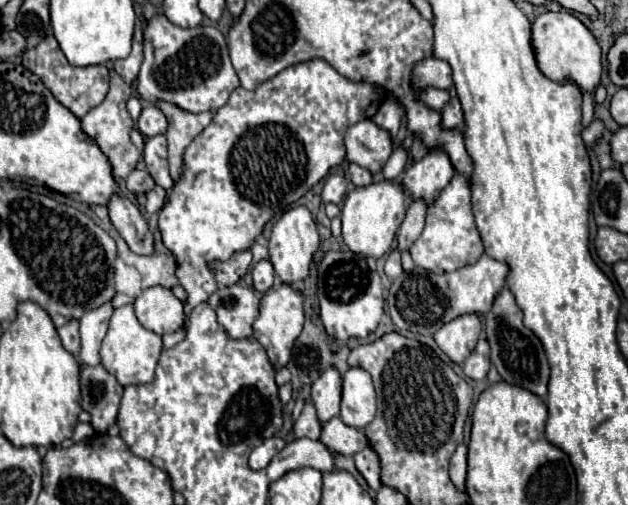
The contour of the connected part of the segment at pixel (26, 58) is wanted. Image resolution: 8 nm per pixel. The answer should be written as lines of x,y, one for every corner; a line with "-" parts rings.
47,34
35,48
27,48
21,56
21,64
29,68
33,74
37,74
43,80
43,84
53,92
53,96
65,108
69,108
77,118
83,118
91,108
101,104
109,88
109,80
107,80
109,72
105,66
87,66
87,68
69,66
53,34

